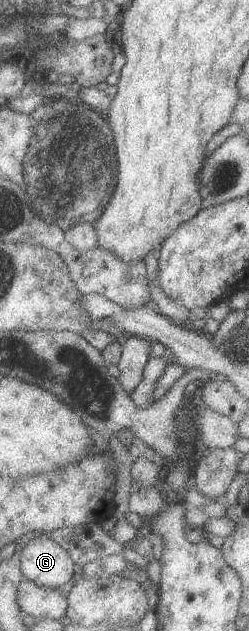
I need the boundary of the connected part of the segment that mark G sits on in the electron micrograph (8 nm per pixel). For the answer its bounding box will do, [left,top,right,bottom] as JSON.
[22,532,79,589]

